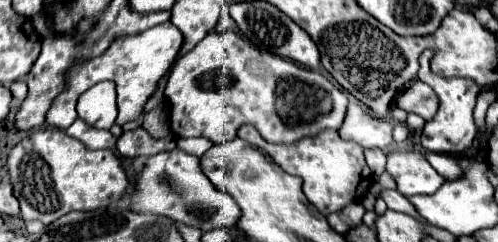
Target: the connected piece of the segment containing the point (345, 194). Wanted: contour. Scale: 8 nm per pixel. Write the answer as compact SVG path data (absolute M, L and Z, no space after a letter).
M241 126L237 136L258 146L266 154L270 154L272 160L280 168L286 168L288 174L300 176L304 180L302 188L304 188L308 202L322 216L328 216L332 212L342 210L344 206L348 206L352 202L358 202L364 196L364 190L370 188L370 170L366 166L362 146L342 140L338 132L320 132L314 138L306 138L306 140L300 140L298 144L290 144L290 146L266 142L260 136L260 132L254 130L254 126Z

